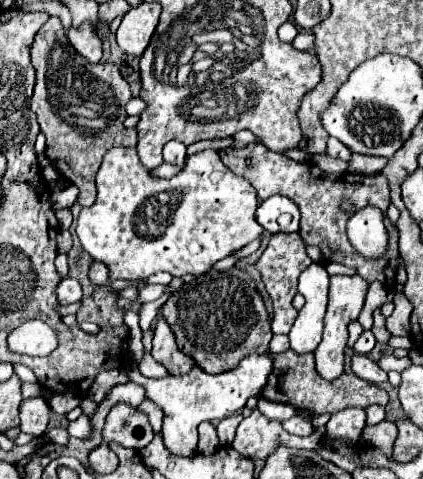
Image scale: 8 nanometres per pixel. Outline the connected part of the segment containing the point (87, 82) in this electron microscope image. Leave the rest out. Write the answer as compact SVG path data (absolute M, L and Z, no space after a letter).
M50 16L36 34L32 64L36 68L32 110L38 116L40 132L46 136L46 156L64 180L80 188L78 202L92 206L96 202L94 178L104 152L114 146L136 146L136 130L122 126L126 120L124 106L132 98L130 86L114 64L90 64L80 58L68 44L58 16Z

